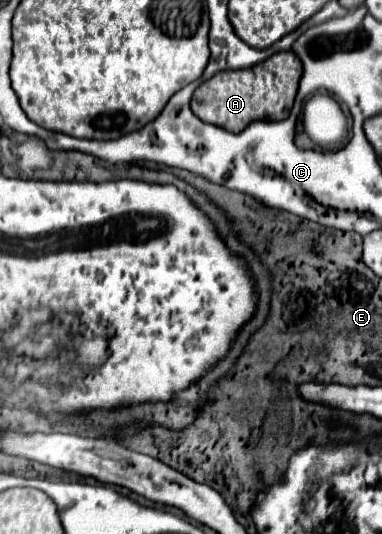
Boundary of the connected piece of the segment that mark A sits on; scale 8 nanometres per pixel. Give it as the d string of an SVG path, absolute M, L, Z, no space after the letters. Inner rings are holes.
M293 51L273 53L269 59L247 69L219 71L195 89L191 99L191 111L201 121L219 125L233 133L241 133L255 119L285 119L293 107L301 73L301 61Z

